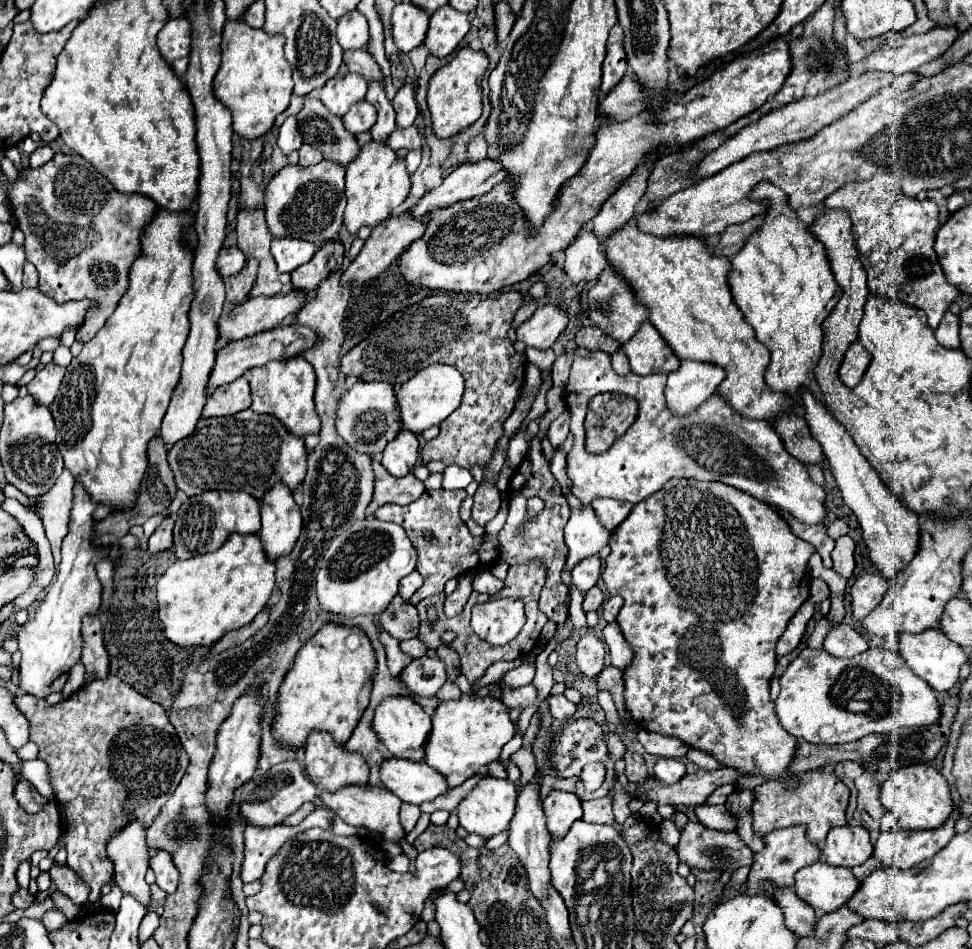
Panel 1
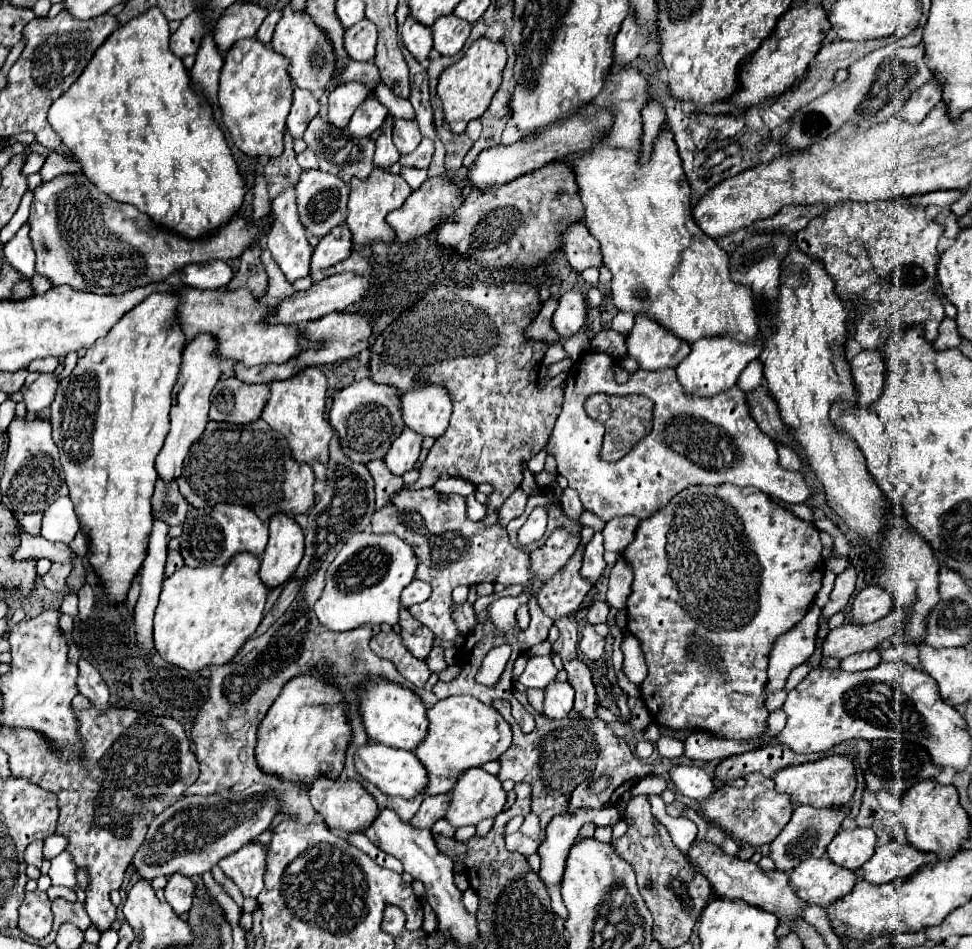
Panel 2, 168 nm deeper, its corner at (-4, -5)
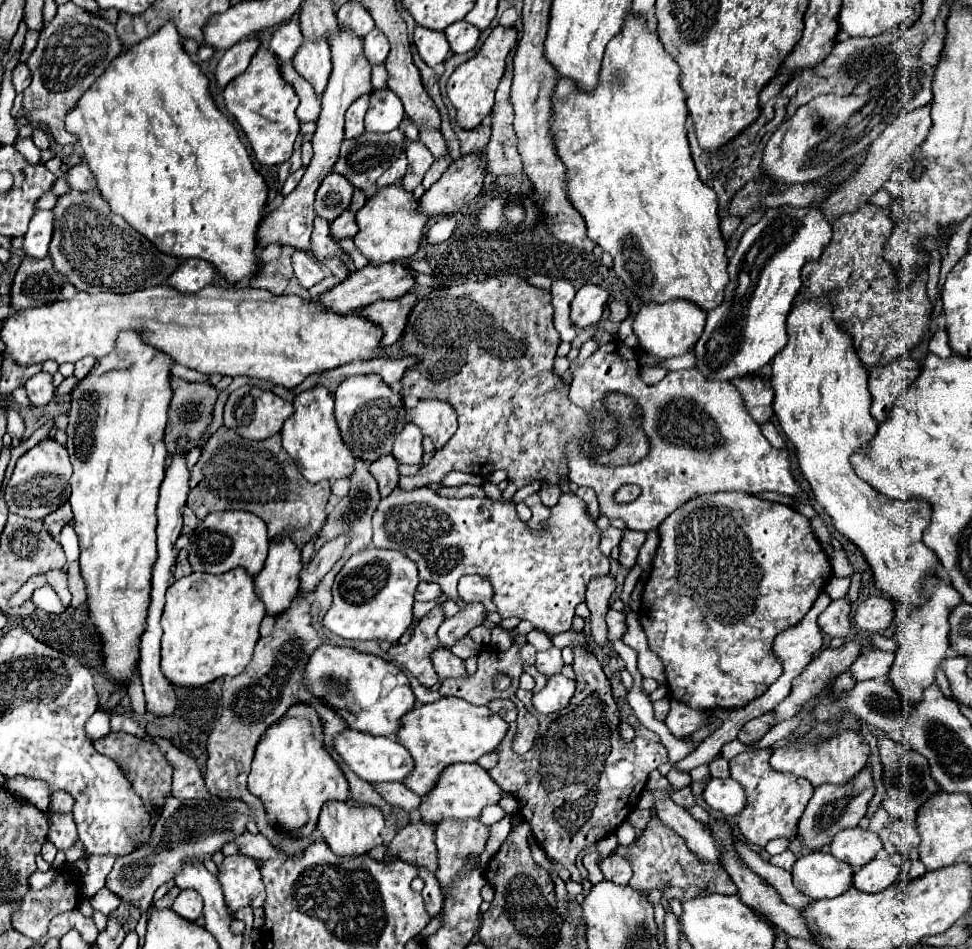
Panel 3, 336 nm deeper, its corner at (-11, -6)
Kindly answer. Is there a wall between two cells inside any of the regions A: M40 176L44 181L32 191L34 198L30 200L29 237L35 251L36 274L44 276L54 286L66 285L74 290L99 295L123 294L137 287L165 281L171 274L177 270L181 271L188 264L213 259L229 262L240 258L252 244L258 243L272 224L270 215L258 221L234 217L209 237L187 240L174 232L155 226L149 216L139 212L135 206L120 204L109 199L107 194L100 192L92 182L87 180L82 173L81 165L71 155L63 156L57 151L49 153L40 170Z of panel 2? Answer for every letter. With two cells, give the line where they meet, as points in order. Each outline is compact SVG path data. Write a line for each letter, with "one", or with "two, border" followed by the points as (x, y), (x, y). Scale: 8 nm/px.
A: two, border (81, 173), (58, 176), (44, 181)

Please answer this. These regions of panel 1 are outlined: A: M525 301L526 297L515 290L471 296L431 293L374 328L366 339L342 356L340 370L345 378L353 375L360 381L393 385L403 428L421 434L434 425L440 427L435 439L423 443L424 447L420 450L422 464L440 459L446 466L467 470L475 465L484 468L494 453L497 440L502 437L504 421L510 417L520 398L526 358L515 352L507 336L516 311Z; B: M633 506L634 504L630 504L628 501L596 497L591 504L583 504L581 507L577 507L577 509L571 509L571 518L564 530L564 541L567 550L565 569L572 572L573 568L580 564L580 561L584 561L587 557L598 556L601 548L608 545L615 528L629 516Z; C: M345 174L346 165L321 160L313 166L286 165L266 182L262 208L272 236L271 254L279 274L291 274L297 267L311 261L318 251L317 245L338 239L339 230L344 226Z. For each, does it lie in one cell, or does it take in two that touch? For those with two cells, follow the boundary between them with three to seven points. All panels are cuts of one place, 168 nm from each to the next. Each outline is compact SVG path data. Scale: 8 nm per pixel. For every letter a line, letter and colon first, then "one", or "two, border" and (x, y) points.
A: two, border (396, 389), (432, 362), (452, 364), (463, 379), (464, 390), (458, 406), (438, 426)
B: two, border (591, 504), (590, 506), (599, 517), (600, 522), (611, 532)
C: two, border (272, 240), (288, 237), (307, 240), (316, 245)

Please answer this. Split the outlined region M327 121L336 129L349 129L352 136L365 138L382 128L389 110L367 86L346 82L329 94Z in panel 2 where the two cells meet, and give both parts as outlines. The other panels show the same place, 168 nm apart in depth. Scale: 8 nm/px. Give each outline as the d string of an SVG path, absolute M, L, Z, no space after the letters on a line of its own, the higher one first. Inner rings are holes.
M360 82L340 84L329 94L327 121L336 129L347 129L353 113L369 93L369 88Z
M370 92L353 113L347 128L352 136L369 137L375 130L382 128L388 116L390 116L388 108L376 98L373 92Z

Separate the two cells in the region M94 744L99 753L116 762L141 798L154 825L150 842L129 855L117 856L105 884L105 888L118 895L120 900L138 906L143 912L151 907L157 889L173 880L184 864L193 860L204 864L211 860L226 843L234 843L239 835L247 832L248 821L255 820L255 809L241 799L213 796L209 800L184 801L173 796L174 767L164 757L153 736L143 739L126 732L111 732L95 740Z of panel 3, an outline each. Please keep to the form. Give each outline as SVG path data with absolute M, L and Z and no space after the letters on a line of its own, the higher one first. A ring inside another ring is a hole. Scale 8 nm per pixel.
M111 732L101 739L94 741L95 749L104 756L116 762L124 777L129 781L134 792L139 795L146 808L148 815L151 816L151 824L155 824L160 814L162 814L164 803L167 797L173 796L172 782L174 767L164 757L155 742L155 737L138 737L126 732Z
M176 796L167 797L162 814L152 828L150 842L129 855L117 856L105 888L145 912L151 907L157 889L173 880L184 864L193 860L204 864L211 860L226 843L234 843L247 832L246 824L252 819L255 820L255 809L241 799L213 796L209 800L184 801Z

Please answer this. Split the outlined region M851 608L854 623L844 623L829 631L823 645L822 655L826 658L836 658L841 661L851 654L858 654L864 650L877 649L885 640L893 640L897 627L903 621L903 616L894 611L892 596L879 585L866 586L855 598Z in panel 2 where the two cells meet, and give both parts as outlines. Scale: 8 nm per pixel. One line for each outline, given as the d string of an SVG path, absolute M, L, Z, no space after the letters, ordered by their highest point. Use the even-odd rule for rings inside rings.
M879 585L866 586L852 605L852 617L860 625L875 623L894 611L892 596Z
M896 611L872 624L844 623L829 631L823 645L822 655L841 661L851 654L877 649L885 640L893 640L903 616Z

